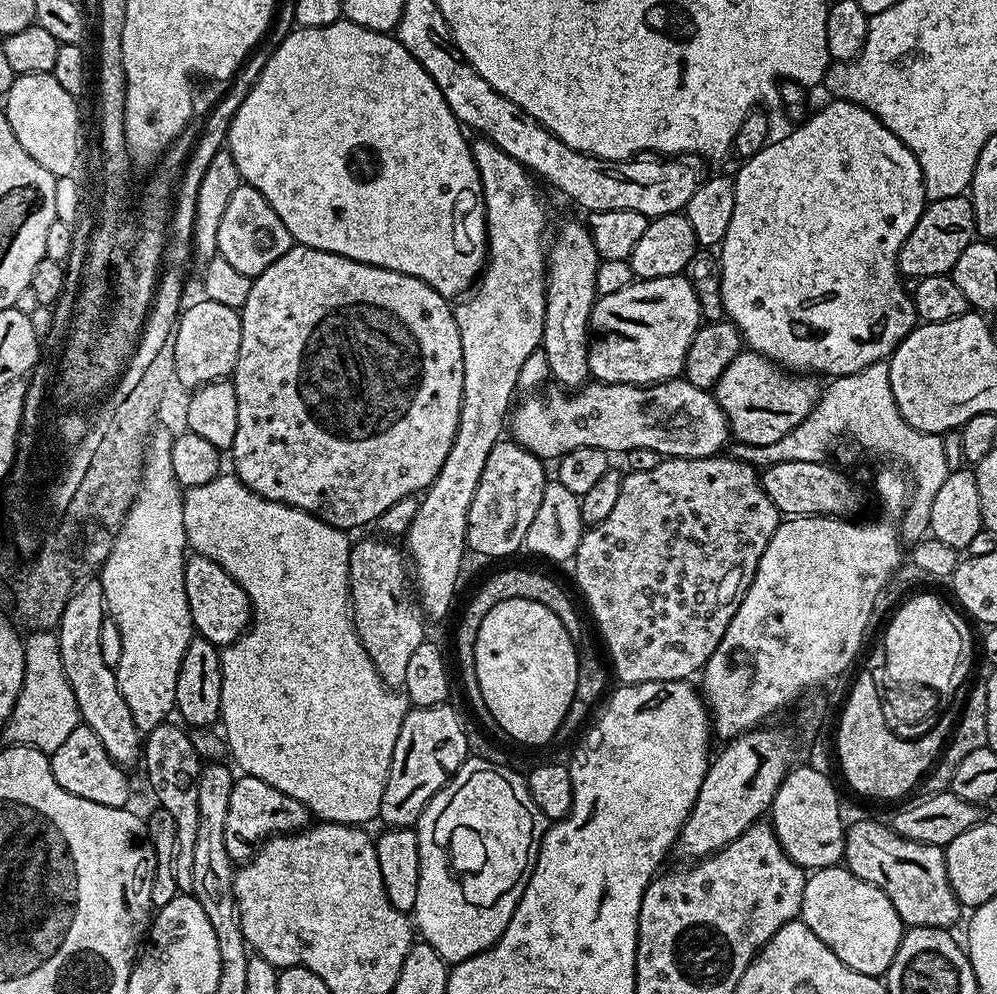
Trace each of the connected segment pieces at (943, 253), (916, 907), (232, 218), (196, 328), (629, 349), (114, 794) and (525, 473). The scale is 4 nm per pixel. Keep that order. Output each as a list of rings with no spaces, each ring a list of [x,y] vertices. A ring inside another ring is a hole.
[[[967,195],[954,198],[942,198],[931,201],[918,218],[914,230],[902,242],[900,253],[896,259],[901,277],[919,278],[921,276],[949,275],[962,255],[962,250],[970,246],[976,236],[976,219],[972,209],[972,201]]]
[[[856,820],[847,825],[844,833],[843,863],[858,878],[878,886],[878,890],[890,898],[894,910],[898,910],[900,921],[906,926],[951,929],[952,923],[962,913],[962,906],[948,881],[941,845],[907,840],[905,836],[893,832],[887,823]]]
[[[242,182],[238,190],[230,194],[226,214],[222,214],[222,222],[218,222],[217,253],[241,274],[255,278],[262,274],[262,270],[266,270],[266,266],[278,262],[278,258],[282,258],[282,254],[293,247],[290,230],[286,230],[282,218],[274,214],[274,206],[270,206],[270,202],[266,202],[266,198],[258,194],[254,186]]]
[[[197,298],[190,304],[180,313],[171,343],[174,346],[175,383],[180,383],[187,390],[195,390],[215,380],[231,377],[235,372],[242,342],[242,326],[240,313],[235,308],[203,298]]]
[[[687,276],[636,280],[618,294],[606,294],[592,308],[588,338],[588,370],[602,384],[644,387],[677,379],[687,365],[692,335],[702,317]]]
[[[78,727],[58,750],[50,754],[52,773],[58,778],[58,786],[62,786],[70,794],[78,798],[86,798],[90,802],[98,802],[98,806],[125,807],[128,801],[128,776],[123,767],[110,758],[106,746],[98,742],[98,734],[86,727]]]
[[[502,438],[486,458],[486,470],[468,507],[467,547],[480,556],[512,556],[524,548],[526,530],[538,514],[546,477],[545,461],[511,438]]]

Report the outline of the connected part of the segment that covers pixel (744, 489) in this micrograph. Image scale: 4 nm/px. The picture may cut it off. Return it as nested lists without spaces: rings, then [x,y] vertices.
[[[728,454],[707,456],[706,458],[664,458],[654,470],[641,472],[629,471],[624,476],[622,490],[618,490],[618,503],[614,510],[602,518],[602,522],[591,525],[578,542],[578,550],[574,557],[576,564],[576,584],[604,635],[604,644],[608,647],[607,659],[611,671],[620,679],[621,685],[641,684],[642,682],[674,682],[688,680],[699,673],[704,663],[718,650],[718,642],[722,642],[722,634],[726,634],[726,626],[734,618],[746,590],[752,584],[754,574],[758,570],[758,562],[774,534],[774,530],[782,522],[782,515],[774,502],[766,494],[761,484],[761,477],[753,465],[745,464],[743,460],[733,458]]]

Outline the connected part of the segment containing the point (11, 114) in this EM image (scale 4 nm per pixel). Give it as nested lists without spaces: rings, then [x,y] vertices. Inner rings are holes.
[[[43,72],[16,76],[5,100],[8,101],[2,104],[2,110],[10,122],[10,130],[14,130],[14,138],[22,142],[22,150],[26,150],[26,154],[30,154],[38,166],[46,166],[52,176],[72,176],[80,160],[80,108],[76,105],[77,97],[62,90],[62,86],[58,86],[58,78],[54,78],[51,72]]]

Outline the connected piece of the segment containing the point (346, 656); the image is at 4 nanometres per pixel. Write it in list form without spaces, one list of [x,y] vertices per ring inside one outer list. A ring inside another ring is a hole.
[[[219,474],[202,486],[187,489],[182,496],[182,522],[185,524],[187,547],[193,553],[218,562],[246,590],[248,600],[252,603],[252,623],[234,643],[223,645],[220,654],[222,666],[222,702],[220,703],[220,720],[224,724],[224,736],[228,739],[228,748],[236,759],[235,767],[243,775],[262,778],[274,790],[282,790],[282,794],[290,794],[290,798],[298,798],[307,806],[313,817],[330,824],[367,825],[367,820],[375,821],[382,806],[382,790],[386,790],[386,778],[390,770],[390,758],[394,754],[394,742],[398,742],[398,730],[402,730],[402,722],[406,718],[410,701],[407,695],[390,689],[378,678],[378,670],[374,670],[374,662],[366,654],[362,642],[358,638],[356,628],[352,624],[352,610],[348,594],[348,571],[350,570],[350,554],[352,544],[348,540],[349,533],[342,528],[328,524],[310,512],[300,508],[292,508],[289,504],[279,504],[273,500],[254,494],[234,474]]]

